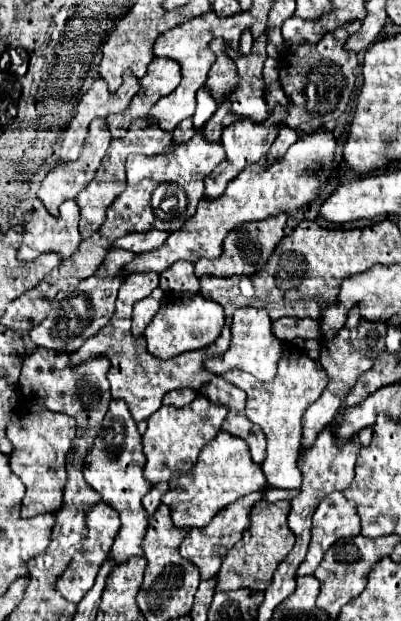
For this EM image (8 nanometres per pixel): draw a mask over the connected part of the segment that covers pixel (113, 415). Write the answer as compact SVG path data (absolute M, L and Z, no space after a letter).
M113 401L93 441L93 447L85 457L83 477L91 485L91 489L97 491L101 499L111 505L121 517L121 529L117 531L115 543L111 547L111 557L119 565L129 561L129 557L143 557L141 541L147 529L147 513L141 505L141 499L151 491L151 483L147 483L147 479L143 477L143 465L145 455L141 451L141 435L135 421L131 419L127 403Z

